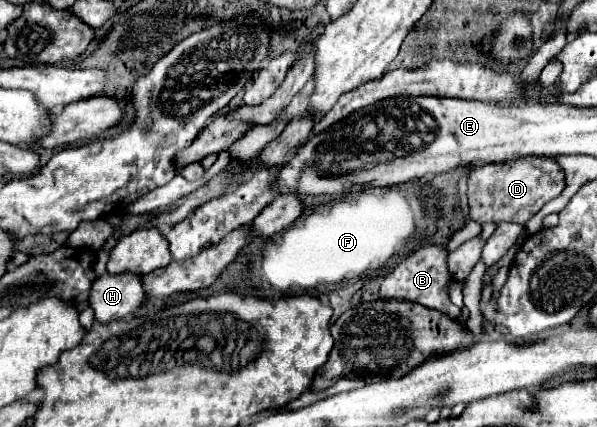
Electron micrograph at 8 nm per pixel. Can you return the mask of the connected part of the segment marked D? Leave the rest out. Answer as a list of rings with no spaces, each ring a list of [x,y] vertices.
[[[524,158],[516,162],[492,162],[476,166],[468,176],[470,220],[526,224],[546,202],[564,190],[564,172],[552,158]]]

